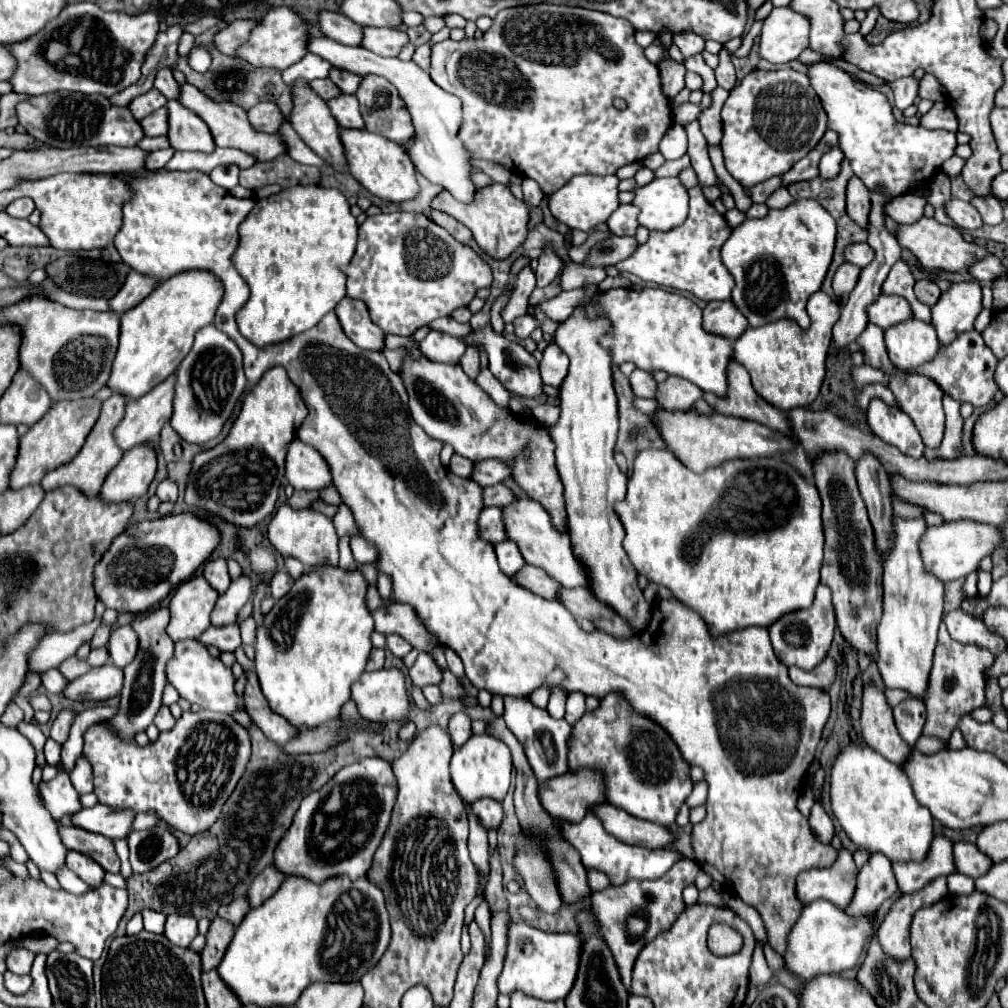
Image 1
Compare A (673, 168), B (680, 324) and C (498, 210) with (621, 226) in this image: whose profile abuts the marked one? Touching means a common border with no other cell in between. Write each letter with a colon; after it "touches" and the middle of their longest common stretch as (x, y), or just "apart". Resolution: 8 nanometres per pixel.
A: apart
B: apart
C: apart

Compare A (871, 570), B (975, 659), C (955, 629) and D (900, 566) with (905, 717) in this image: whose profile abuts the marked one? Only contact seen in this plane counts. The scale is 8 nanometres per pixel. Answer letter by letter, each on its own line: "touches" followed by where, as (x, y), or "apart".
A: apart
B: touches (925, 718)
C: apart
D: touches (917, 699)

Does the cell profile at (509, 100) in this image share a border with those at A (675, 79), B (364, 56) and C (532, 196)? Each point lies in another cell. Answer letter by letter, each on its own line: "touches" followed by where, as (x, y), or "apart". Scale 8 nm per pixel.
A: touches (661, 83)
B: touches (461, 107)
C: touches (537, 183)

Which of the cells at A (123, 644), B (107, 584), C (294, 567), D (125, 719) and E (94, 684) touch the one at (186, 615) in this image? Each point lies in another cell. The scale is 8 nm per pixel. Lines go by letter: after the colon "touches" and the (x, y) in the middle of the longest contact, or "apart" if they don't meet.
A: apart
B: touches (184, 581)
C: apart
D: touches (167, 626)
E: apart

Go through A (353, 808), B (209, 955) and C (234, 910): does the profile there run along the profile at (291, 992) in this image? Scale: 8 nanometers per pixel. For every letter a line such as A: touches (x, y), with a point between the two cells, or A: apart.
A: touches (327, 878)
B: touches (227, 948)
C: touches (243, 917)

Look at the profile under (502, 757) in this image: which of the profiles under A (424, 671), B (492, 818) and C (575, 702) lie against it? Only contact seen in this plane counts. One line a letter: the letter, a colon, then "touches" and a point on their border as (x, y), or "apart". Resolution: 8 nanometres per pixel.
A: apart
B: touches (487, 798)
C: apart

